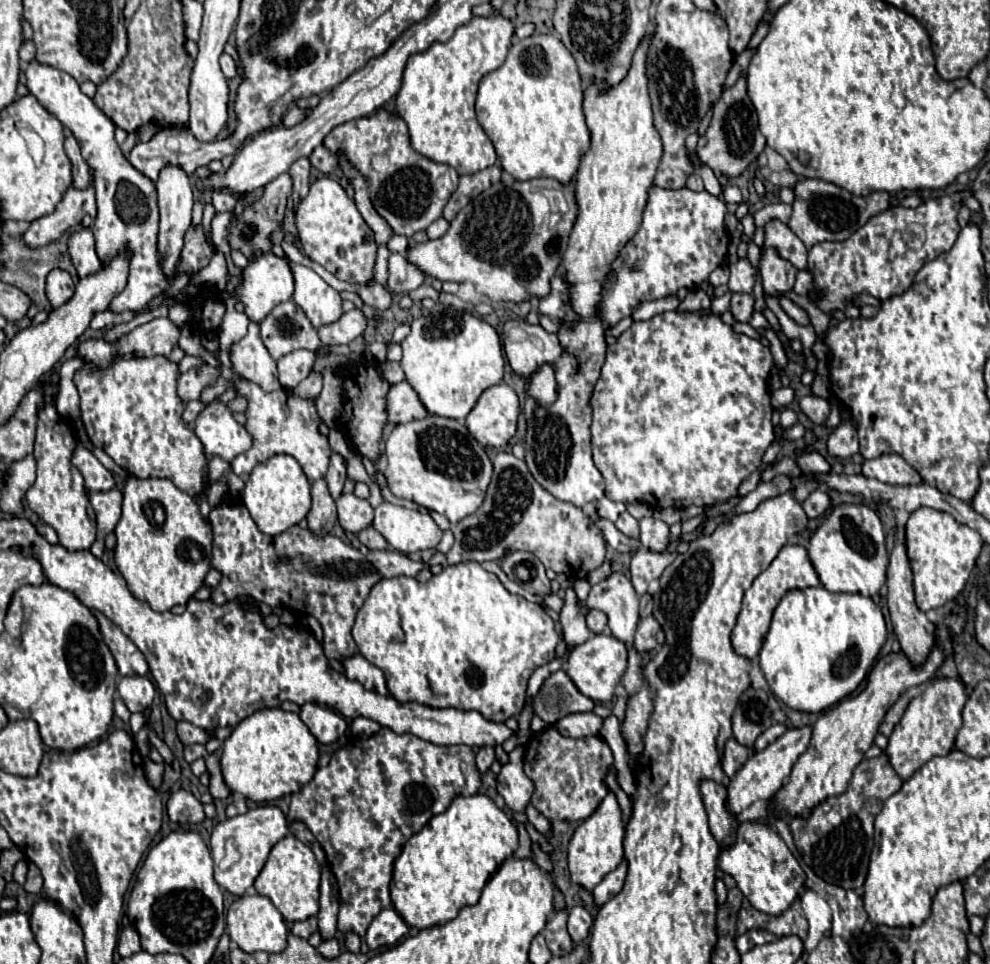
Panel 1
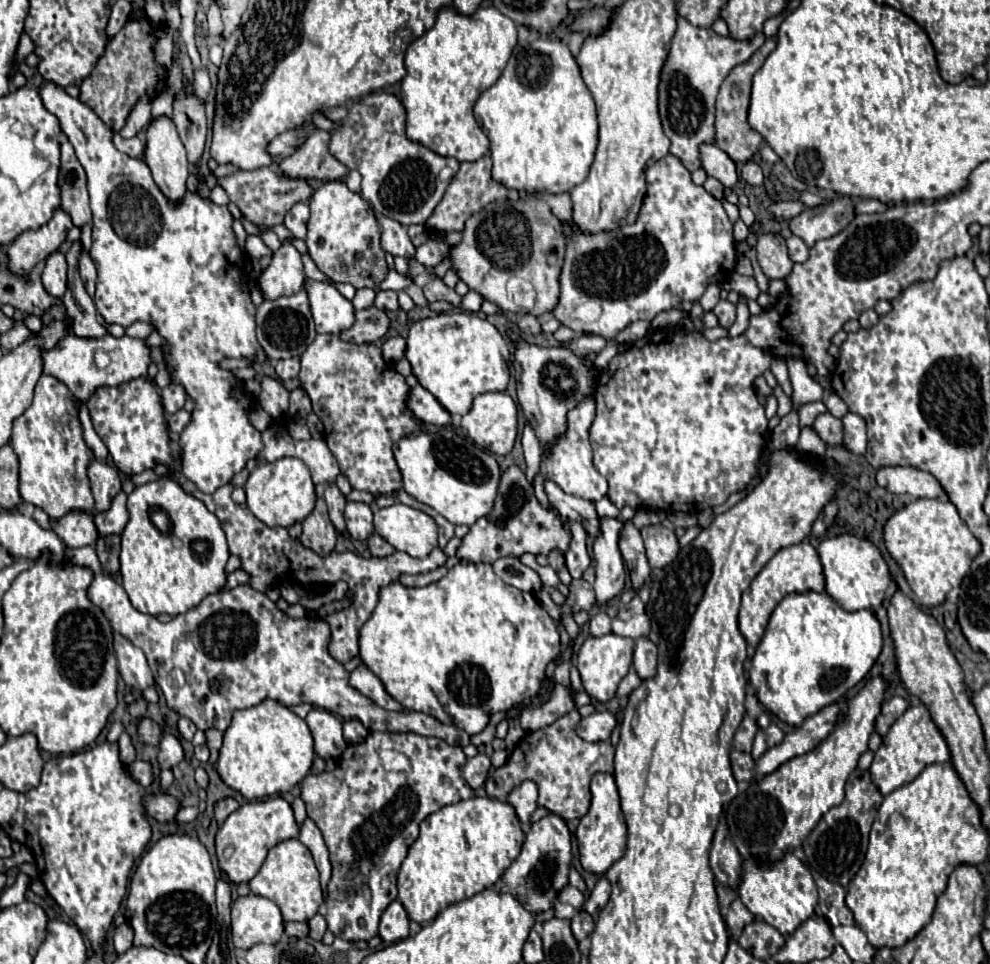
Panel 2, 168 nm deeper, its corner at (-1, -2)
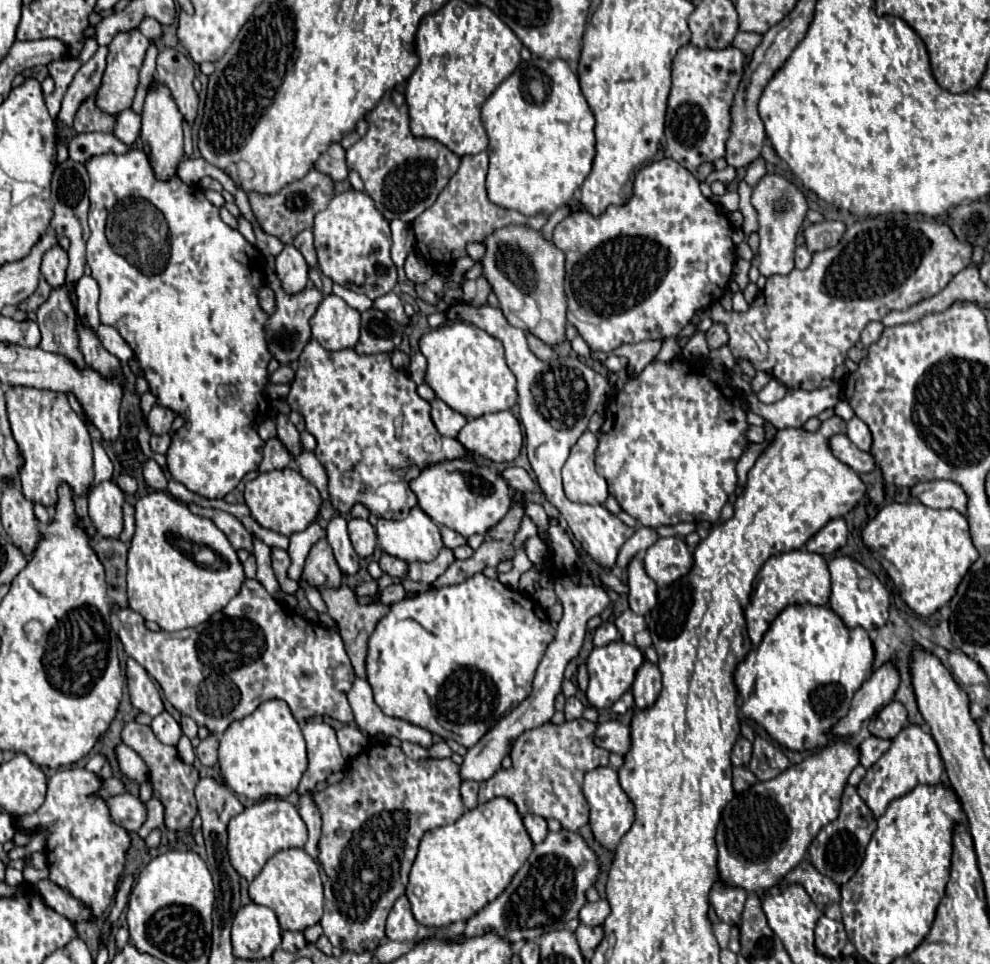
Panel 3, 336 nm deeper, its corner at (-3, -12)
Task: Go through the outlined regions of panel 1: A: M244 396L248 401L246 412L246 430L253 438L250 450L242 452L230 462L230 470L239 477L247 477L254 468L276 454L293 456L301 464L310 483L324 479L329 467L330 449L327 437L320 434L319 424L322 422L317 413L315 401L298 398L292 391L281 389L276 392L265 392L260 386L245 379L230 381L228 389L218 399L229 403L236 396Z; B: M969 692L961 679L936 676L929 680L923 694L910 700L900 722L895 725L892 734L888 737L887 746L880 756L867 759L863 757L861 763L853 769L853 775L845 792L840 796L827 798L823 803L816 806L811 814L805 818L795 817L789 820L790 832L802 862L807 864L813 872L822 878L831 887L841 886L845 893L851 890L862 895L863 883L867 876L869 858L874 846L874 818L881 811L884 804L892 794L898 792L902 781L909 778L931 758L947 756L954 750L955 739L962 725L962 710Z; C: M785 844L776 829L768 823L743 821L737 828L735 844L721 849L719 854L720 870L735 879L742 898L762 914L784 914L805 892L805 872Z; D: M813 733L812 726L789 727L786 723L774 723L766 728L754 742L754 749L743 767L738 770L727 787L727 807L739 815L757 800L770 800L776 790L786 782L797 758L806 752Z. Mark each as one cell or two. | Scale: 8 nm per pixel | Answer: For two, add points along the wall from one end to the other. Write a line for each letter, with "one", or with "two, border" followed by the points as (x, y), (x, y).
A: one
B: two, border (884, 752), (888, 763), (901, 781)
C: one
D: two, border (789, 727), (762, 749), (753, 751)

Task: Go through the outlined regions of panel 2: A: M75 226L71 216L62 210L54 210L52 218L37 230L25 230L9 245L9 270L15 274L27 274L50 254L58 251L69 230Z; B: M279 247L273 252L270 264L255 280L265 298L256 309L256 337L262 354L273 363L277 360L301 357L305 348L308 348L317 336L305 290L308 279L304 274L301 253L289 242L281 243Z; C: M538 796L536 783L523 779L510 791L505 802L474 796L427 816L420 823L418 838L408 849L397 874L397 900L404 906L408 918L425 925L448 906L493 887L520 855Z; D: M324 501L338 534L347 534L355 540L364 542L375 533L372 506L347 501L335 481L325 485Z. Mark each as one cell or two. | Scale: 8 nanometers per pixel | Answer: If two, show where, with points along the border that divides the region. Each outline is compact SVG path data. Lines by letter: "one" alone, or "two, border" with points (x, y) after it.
A: one
B: two, border (304, 289), (302, 288), (291, 295), (283, 295), (276, 299), (264, 299)
C: two, border (505, 802), (514, 810), (515, 815), (525, 828)
D: two, border (347, 501), (342, 513), (346, 533)

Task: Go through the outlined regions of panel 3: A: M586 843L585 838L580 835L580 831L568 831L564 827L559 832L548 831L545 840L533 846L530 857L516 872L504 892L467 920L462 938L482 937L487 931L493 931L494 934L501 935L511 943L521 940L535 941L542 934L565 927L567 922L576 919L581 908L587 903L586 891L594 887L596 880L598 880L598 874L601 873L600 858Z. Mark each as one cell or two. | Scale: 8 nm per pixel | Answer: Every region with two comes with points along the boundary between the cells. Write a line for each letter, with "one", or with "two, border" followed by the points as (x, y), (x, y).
A: one

